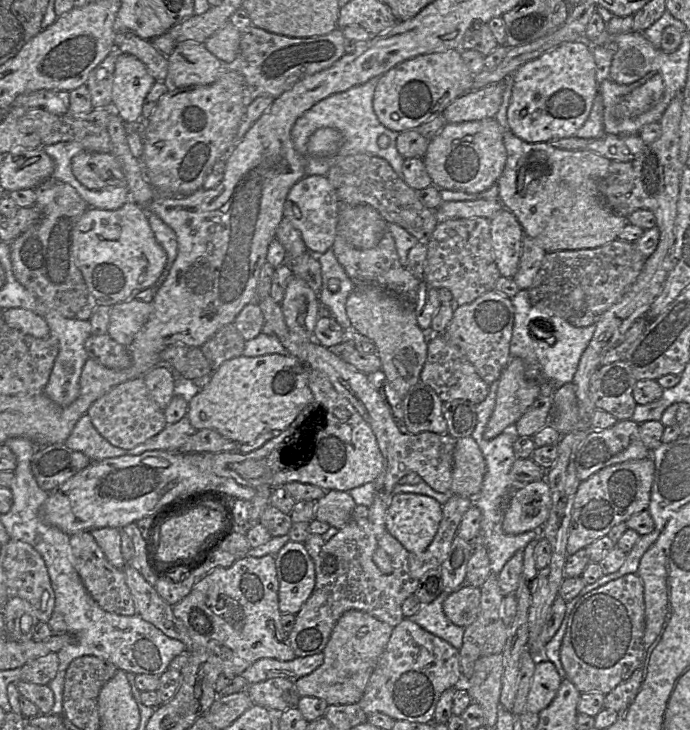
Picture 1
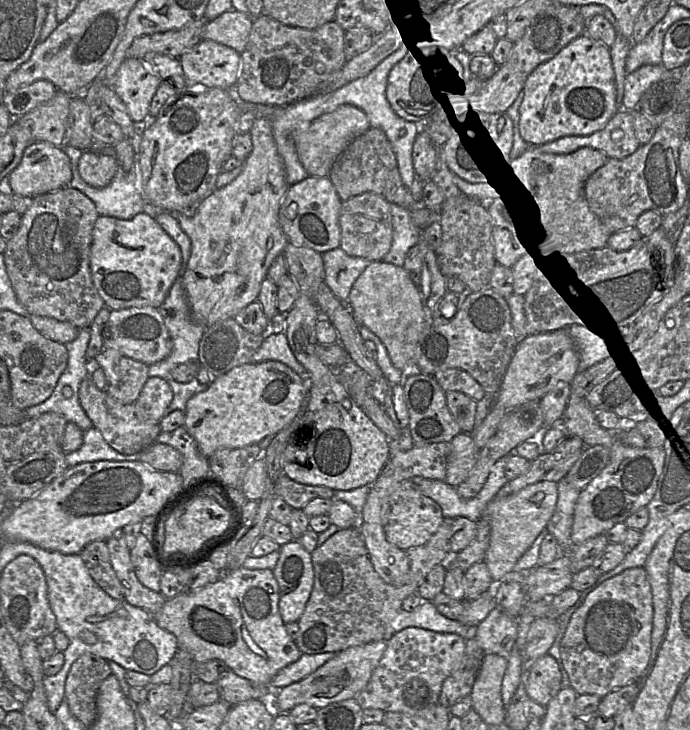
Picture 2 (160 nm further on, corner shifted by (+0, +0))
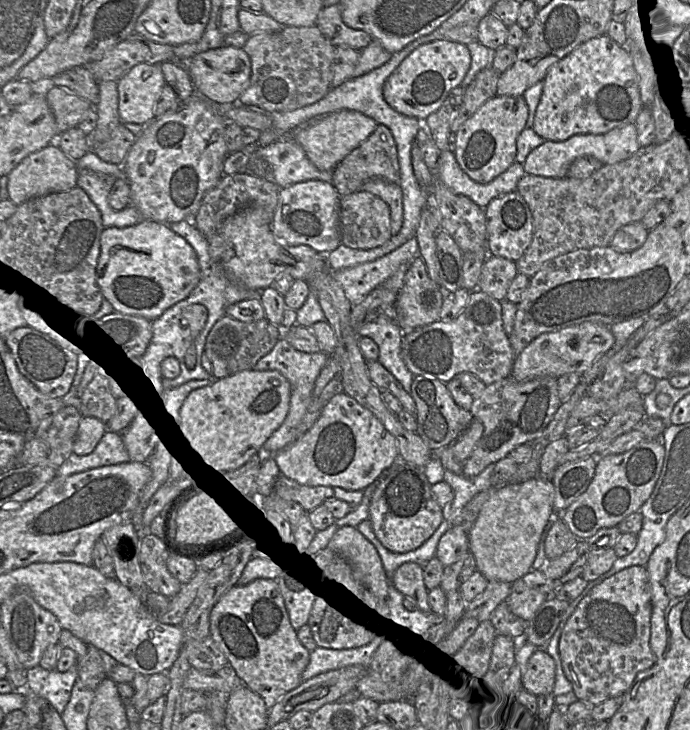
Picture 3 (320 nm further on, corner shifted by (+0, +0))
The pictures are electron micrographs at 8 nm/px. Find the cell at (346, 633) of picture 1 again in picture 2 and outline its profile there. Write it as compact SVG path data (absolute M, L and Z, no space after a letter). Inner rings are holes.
M381 640L352 646L338 652L334 658L328 660L313 673L278 690L274 695L273 709L276 712L288 713L299 704L308 704L320 709L334 702L355 698L368 684L386 647L387 642Z

